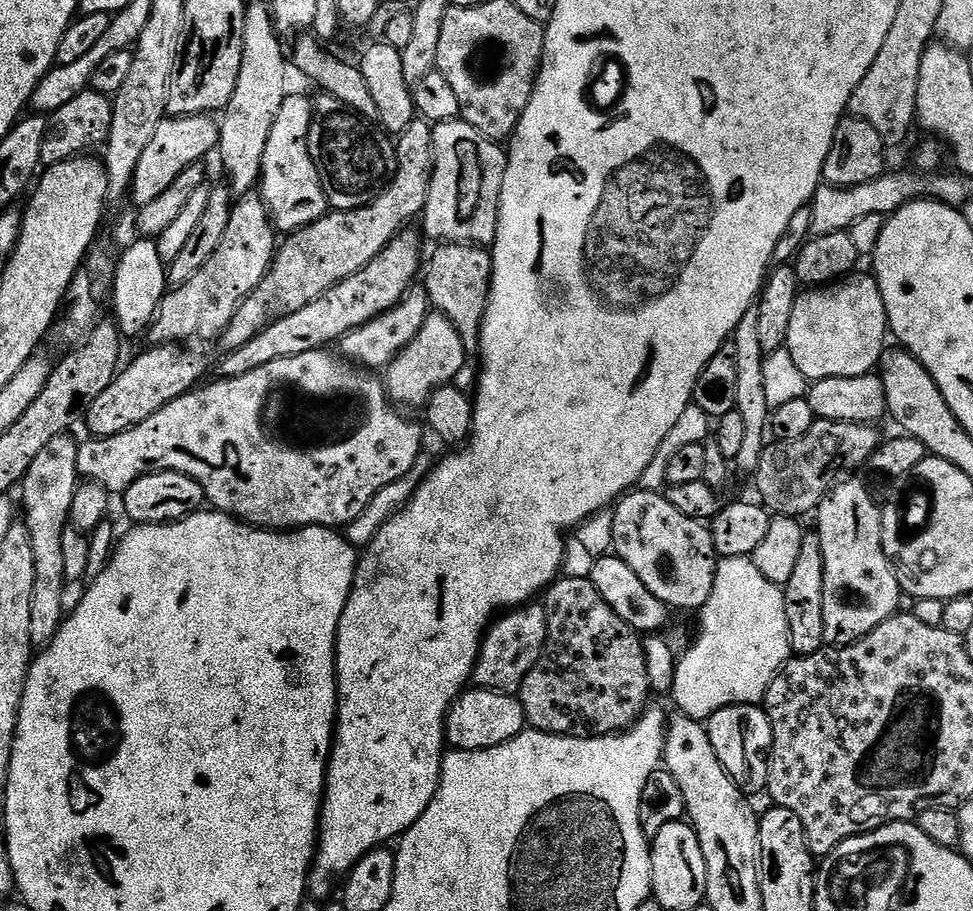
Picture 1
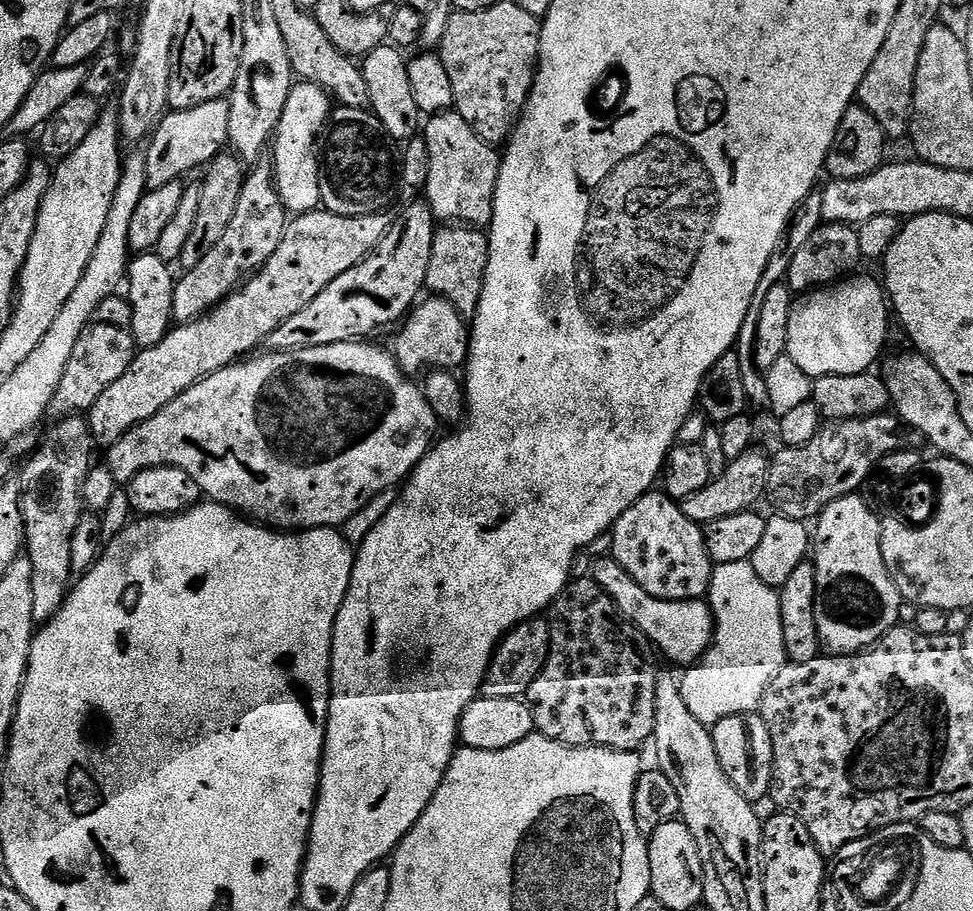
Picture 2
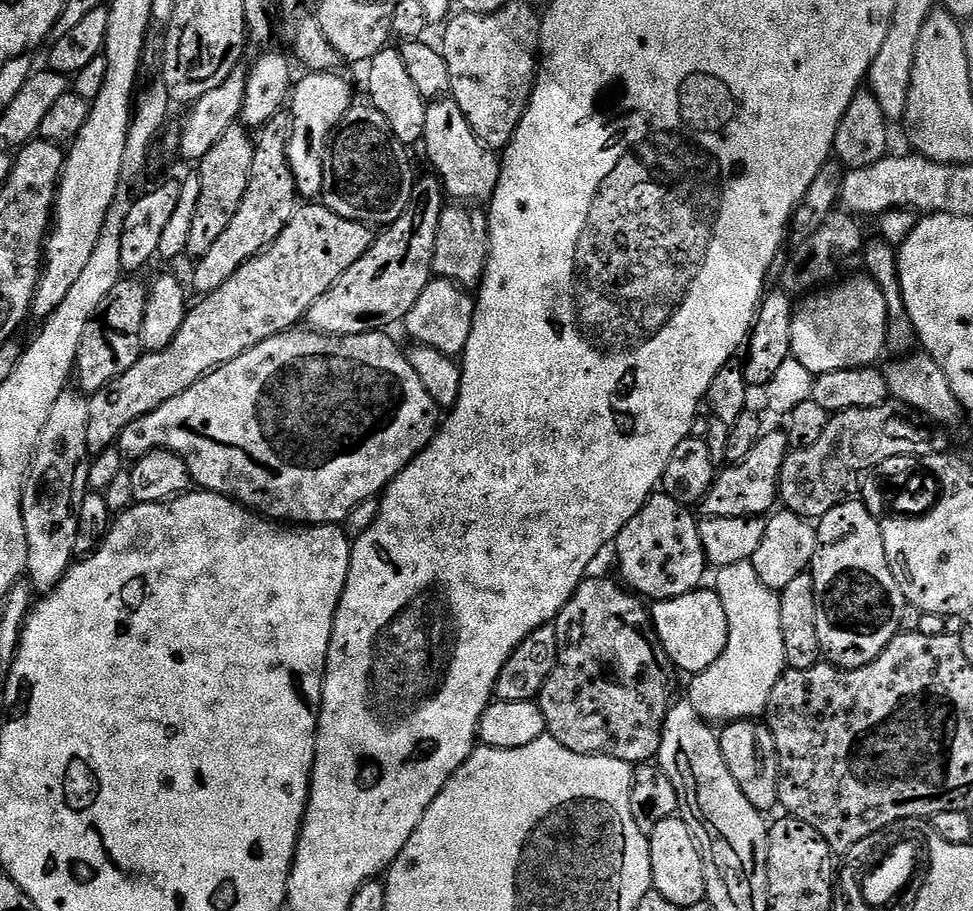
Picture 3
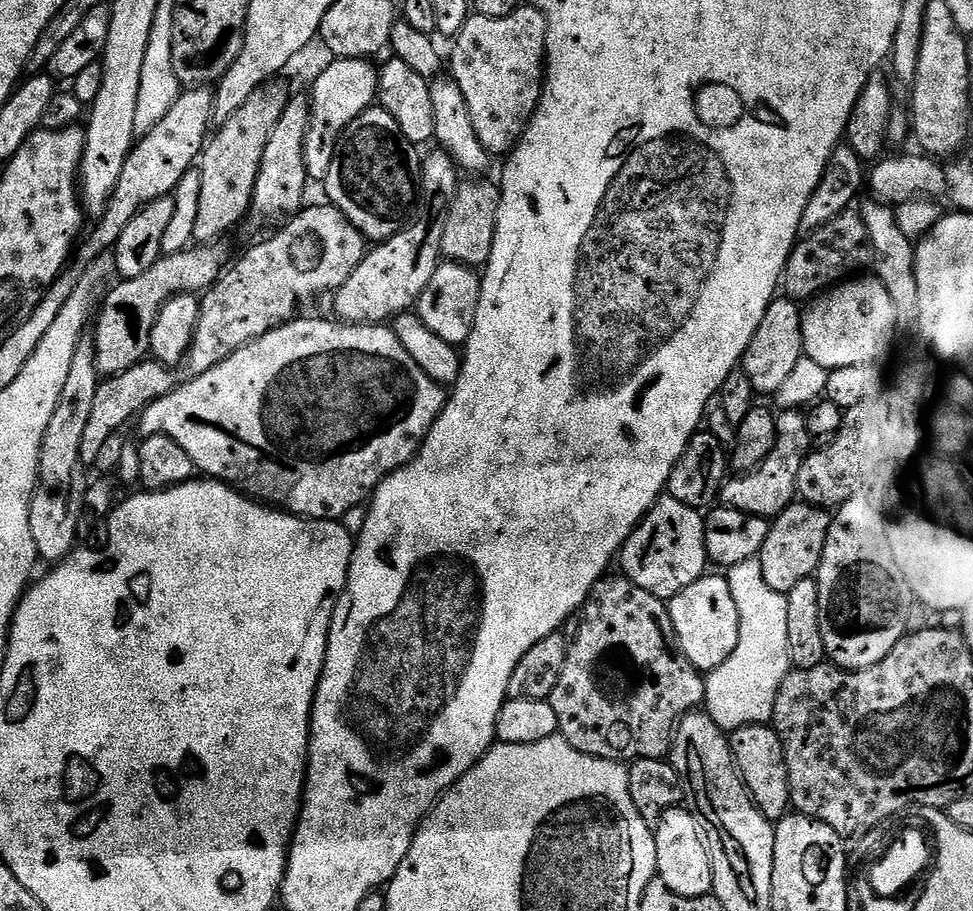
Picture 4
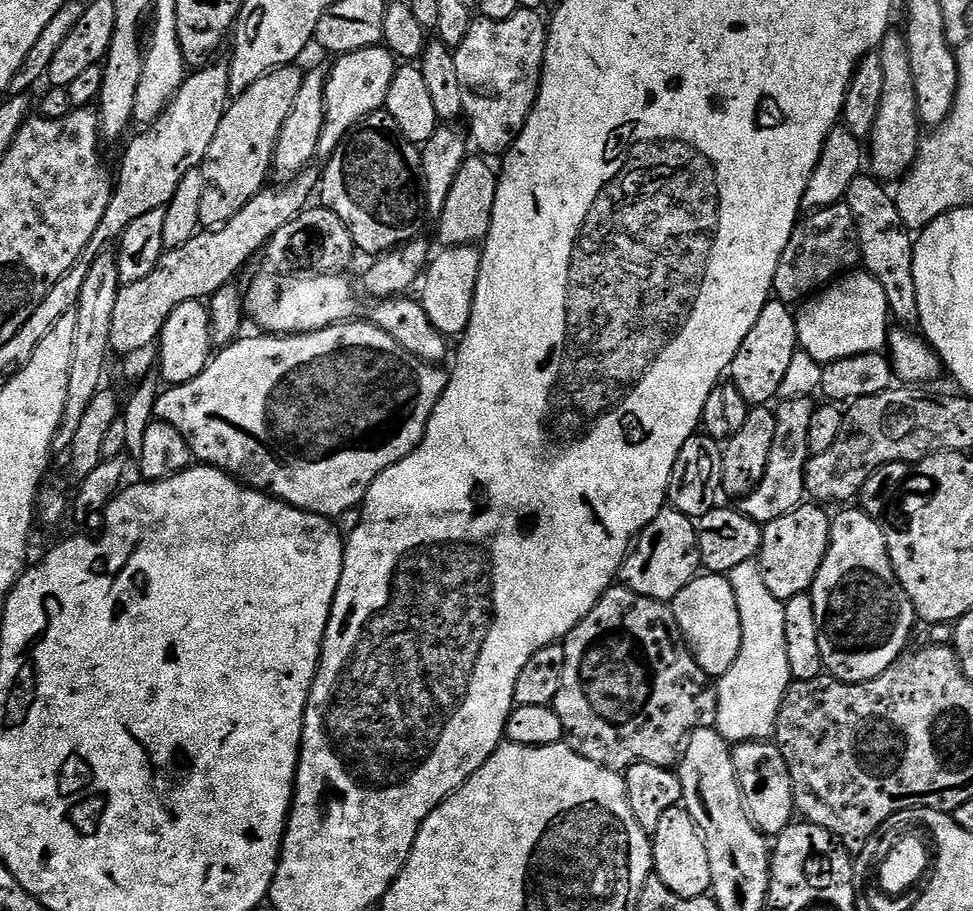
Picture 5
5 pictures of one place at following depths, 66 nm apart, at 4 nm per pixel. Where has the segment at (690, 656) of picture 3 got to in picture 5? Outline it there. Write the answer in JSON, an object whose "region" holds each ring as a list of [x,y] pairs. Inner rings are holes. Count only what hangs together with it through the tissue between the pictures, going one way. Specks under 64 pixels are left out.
{"region":[[[697,575],[672,599],[670,607],[684,643],[691,648],[698,666],[702,666],[707,676],[724,676],[726,670],[734,666],[734,658],[738,658],[738,650],[742,646],[742,618],[727,575]]]}

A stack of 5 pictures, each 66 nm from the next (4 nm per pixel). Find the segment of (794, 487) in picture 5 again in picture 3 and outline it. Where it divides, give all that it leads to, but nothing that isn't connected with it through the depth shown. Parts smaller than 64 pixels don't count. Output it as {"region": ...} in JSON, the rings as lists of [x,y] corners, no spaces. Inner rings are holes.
{"region":[[[765,431],[754,446],[754,450],[750,450],[750,454],[746,454],[744,460],[739,461],[735,466],[728,466],[732,468],[725,467],[717,475],[710,490],[704,495],[703,515],[738,518],[739,516],[763,517],[765,514],[771,513],[778,504],[780,472],[784,468],[784,460],[788,457],[789,451],[790,436],[787,431]]]}

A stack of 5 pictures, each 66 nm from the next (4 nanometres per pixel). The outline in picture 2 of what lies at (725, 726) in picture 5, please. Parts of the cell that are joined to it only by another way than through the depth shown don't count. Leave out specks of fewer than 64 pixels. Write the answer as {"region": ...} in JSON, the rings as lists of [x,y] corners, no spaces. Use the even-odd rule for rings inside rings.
{"region":[[[749,561],[726,562],[713,567],[712,584],[708,587],[706,600],[712,605],[712,615],[716,617],[716,634],[708,653],[691,665],[685,676],[679,677],[680,693],[694,718],[705,722],[715,722],[743,712],[755,713],[770,682],[774,682],[778,670],[782,670],[786,663],[777,589],[766,586],[766,582],[754,574],[754,566]]]}

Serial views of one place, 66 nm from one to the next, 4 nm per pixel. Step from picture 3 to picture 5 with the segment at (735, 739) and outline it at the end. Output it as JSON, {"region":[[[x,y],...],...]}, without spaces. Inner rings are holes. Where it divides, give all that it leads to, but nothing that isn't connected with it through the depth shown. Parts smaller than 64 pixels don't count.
{"region":[[[747,740],[745,744],[735,745],[732,748],[732,757],[734,758],[736,777],[740,779],[740,793],[744,795],[744,808],[752,820],[752,825],[764,833],[765,837],[779,836],[782,830],[786,830],[788,825],[793,823],[796,812],[796,799],[792,793],[790,770],[786,766],[786,758],[782,758],[775,742],[767,740]]]}

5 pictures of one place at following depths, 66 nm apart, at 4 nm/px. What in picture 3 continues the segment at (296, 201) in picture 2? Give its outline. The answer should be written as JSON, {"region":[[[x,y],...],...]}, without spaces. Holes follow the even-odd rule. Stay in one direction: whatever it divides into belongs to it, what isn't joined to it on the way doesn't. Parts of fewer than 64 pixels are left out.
{"region":[[[336,70],[313,71],[305,74],[301,80],[299,77],[290,92],[292,133],[288,143],[288,161],[294,174],[297,193],[301,197],[308,196],[304,198],[316,198],[323,193],[324,166],[330,151],[329,137],[339,129],[344,116],[354,104],[348,80],[339,74]]]}

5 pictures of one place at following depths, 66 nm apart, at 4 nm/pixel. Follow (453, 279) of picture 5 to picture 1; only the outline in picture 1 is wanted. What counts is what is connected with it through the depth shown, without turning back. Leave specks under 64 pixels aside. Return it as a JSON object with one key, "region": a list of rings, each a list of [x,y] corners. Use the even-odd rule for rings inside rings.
{"region":[[[433,311],[422,324],[422,330],[414,334],[414,342],[403,348],[383,373],[382,379],[388,396],[397,406],[423,409],[434,390],[451,385],[452,380],[464,368],[464,359],[470,353],[462,346],[462,338],[454,328],[454,322],[442,313]]]}

